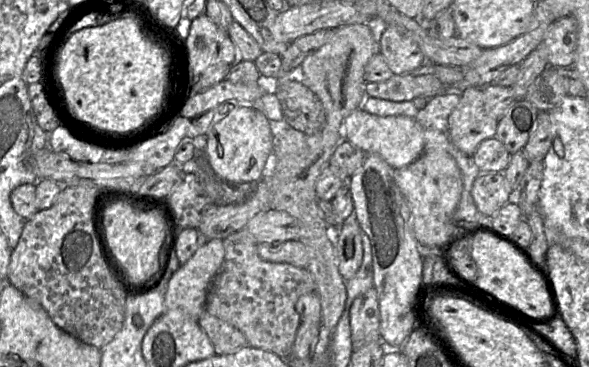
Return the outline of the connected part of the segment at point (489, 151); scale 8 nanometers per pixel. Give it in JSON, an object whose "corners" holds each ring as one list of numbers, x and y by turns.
{"corners":[[496,137,480,143,472,159,481,173,504,172,510,162,511,154]]}

